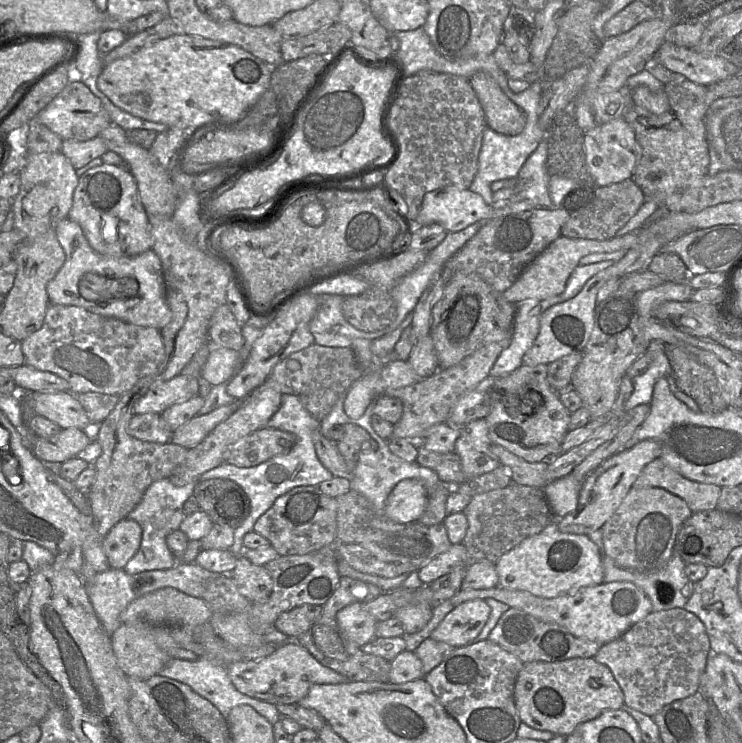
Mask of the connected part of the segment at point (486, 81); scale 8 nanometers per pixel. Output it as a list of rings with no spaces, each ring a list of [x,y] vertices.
[[[477,72],[469,78],[469,82],[483,109],[486,126],[507,136],[516,136],[523,131],[525,113],[509,99],[491,75]]]

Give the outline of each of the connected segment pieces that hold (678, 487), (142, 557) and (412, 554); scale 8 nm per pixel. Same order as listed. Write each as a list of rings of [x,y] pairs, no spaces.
[[[662,458],[647,464],[633,484],[637,488],[659,487],[683,499],[693,513],[717,509],[721,487],[689,480],[667,466]]]
[[[170,479],[153,482],[145,491],[142,500],[128,514],[127,518],[138,522],[142,528],[142,537],[139,548],[124,566],[128,574],[138,574],[143,571],[170,569],[178,563],[178,559],[169,549],[167,536],[180,528],[185,518],[184,503],[192,496],[195,482],[182,486],[173,484]]]
[[[351,489],[346,494],[338,496],[336,498],[336,500],[338,502],[336,538],[335,538],[334,542],[330,546],[326,546],[326,547],[333,547],[333,550],[337,554],[337,563],[338,563],[338,558],[342,559],[350,567],[352,567],[353,569],[355,569],[355,570],[357,570],[359,572],[367,573],[367,574],[373,574],[373,575],[377,575],[377,576],[381,576],[381,577],[385,577],[385,578],[397,577],[397,576],[400,576],[402,574],[410,574],[413,571],[417,572],[420,568],[425,566],[432,559],[434,559],[437,556],[439,556],[440,554],[446,552],[452,545],[452,543],[450,542],[450,540],[448,538],[447,529],[446,529],[444,523],[440,523],[440,524],[436,524],[436,525],[432,525],[432,526],[426,526],[426,525],[423,525],[420,521],[414,521],[414,522],[404,524],[404,527],[402,529],[400,529],[400,530],[384,531],[382,529],[373,528],[371,526],[371,517],[372,517],[372,514],[373,514],[373,510],[372,510],[371,502],[363,494]]]

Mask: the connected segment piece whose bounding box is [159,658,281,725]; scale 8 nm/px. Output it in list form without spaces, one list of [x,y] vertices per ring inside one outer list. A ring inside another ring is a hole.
[[[174,658],[159,671],[159,674],[189,686],[198,695],[212,703],[226,721],[233,707],[249,705],[274,725],[281,717],[276,706],[240,693],[229,678],[226,669],[227,666],[224,664],[216,664],[215,661],[209,661],[207,659],[186,660]]]

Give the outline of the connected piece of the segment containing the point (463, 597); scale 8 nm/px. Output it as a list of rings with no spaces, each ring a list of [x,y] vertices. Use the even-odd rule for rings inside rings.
[[[627,581],[582,587],[573,593],[555,598],[543,598],[527,591],[511,590],[500,586],[490,589],[468,589],[458,591],[449,601],[457,607],[467,601],[487,598],[493,598],[511,608],[520,609],[539,620],[556,623],[578,638],[600,644],[617,639],[652,612],[652,604],[646,594],[635,584]]]

